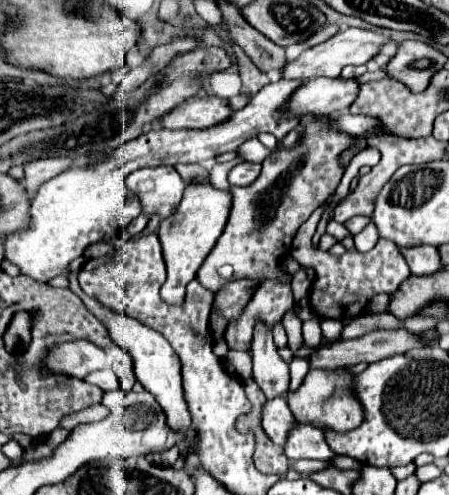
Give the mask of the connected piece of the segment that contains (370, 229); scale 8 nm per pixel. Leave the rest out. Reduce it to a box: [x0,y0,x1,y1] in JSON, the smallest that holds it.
[355,221,379,251]

